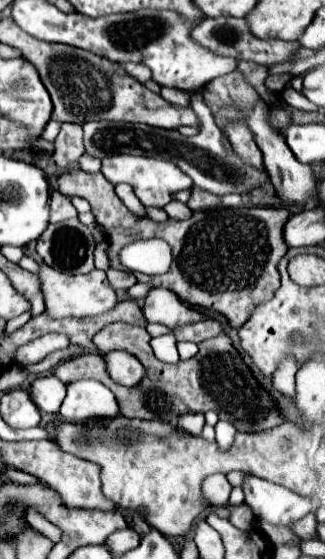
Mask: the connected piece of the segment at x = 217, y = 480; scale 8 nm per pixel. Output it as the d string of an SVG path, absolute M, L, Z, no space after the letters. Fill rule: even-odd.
M215 473L215 475L205 477L205 481L201 485L201 491L203 491L203 495L207 495L207 501L211 501L211 505L227 505L231 485L225 479L225 475Z

